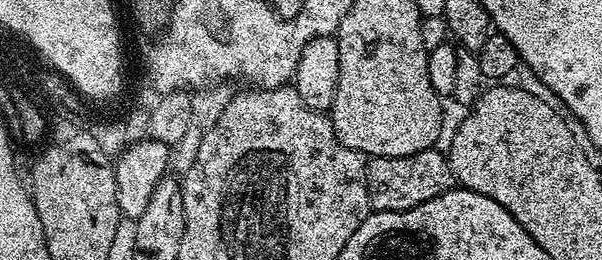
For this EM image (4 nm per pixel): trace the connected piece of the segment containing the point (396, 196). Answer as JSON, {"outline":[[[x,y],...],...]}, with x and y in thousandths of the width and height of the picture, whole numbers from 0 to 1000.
{"outline":[[[729,573],[686,588],[679,604],[621,600],[610,635],[610,723],[618,815],[671,812],[686,804],[733,742],[751,731],[759,692],[749,646],[748,608]]]}

